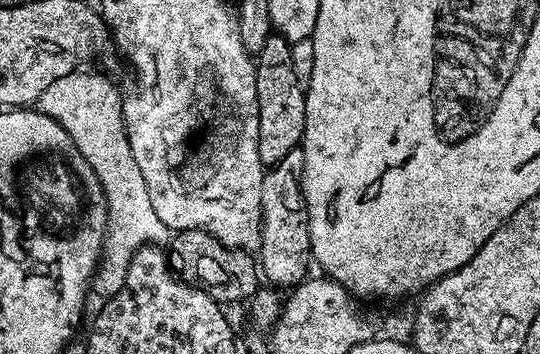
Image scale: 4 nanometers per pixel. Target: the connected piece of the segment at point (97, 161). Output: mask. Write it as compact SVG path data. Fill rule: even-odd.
M78 70L51 82L47 90L43 90L39 101L40 111L46 112L55 122L61 124L63 130L75 142L79 154L87 158L91 170L101 183L101 189L105 191L105 206L109 210L109 222L105 234L105 246L103 259L93 273L91 288L101 295L101 298L108 298L116 294L121 288L127 276L127 266L131 258L142 248L142 246L165 246L170 243L171 229L159 222L159 214L155 214L155 206L151 206L151 194L147 194L147 182L143 182L143 174L139 174L139 166L135 166L135 158L131 154L131 146L127 142L125 123L121 117L122 93L117 93L117 88L105 76L97 72L84 72Z

